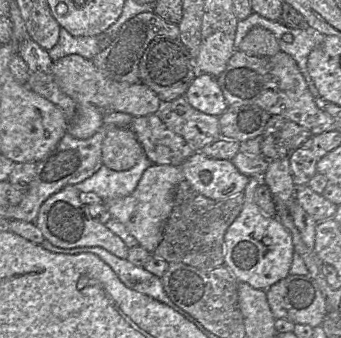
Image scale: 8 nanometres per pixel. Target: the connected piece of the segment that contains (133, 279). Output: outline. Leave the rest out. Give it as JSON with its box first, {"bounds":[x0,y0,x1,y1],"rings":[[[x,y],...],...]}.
{"bounds":[61,247,178,312],"rings":[[[75,247],[75,248],[70,248],[70,249],[64,248],[63,253],[61,252],[61,254],[68,254],[68,255],[80,254],[80,253],[93,253],[93,254],[97,255],[113,269],[113,271],[116,273],[118,278],[121,280],[121,282],[126,287],[128,287],[132,290],[138,291],[140,293],[144,293],[144,294],[166,304],[167,306],[174,309],[176,312],[178,312],[177,311],[178,306],[176,306],[170,300],[170,298],[164,291],[164,287],[163,287],[161,278],[153,275],[152,273],[150,273],[149,271],[144,269],[144,267],[135,266],[130,261],[128,261],[128,259],[119,258],[116,255],[110,253],[109,251],[107,251],[106,249],[104,249],[102,247]]]}

